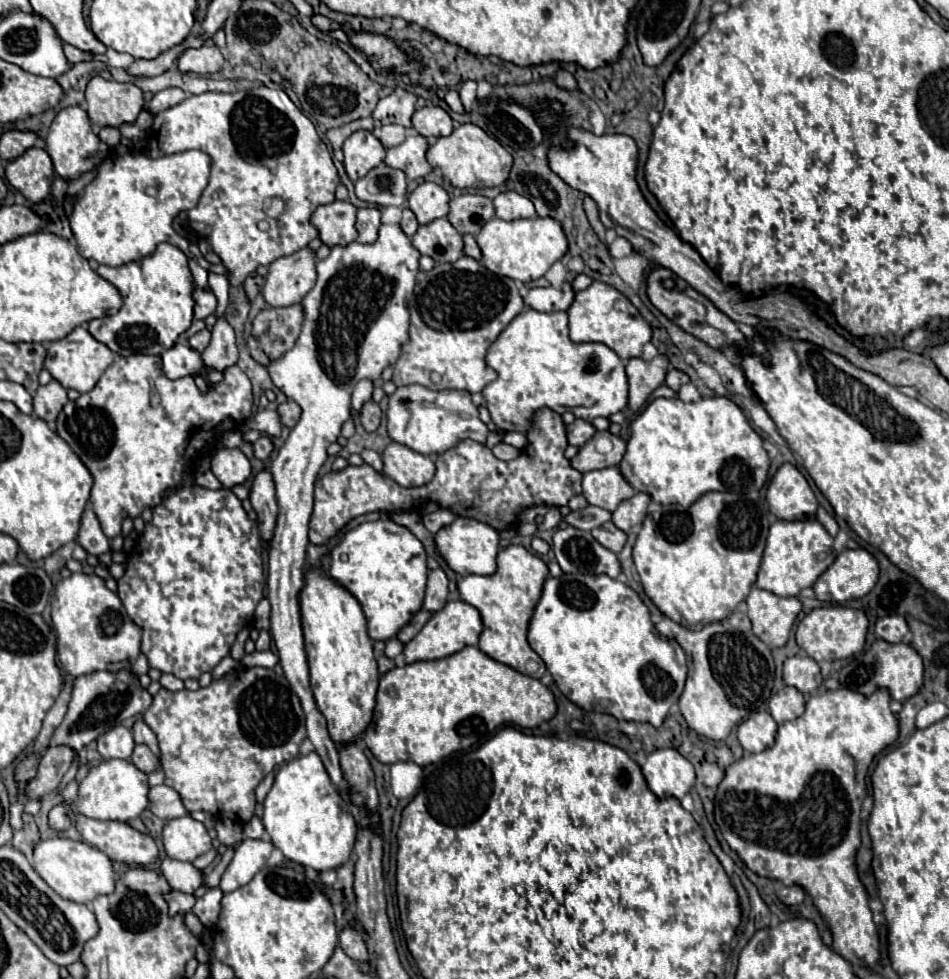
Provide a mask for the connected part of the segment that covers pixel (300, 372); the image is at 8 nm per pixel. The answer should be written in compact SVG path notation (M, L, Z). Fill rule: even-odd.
M389 206L381 210L381 225L379 239L373 245L361 245L357 241L333 247L327 259L317 261L317 283L305 295L303 309L305 321L301 327L301 335L295 341L293 349L283 353L275 359L267 369L273 379L273 385L285 393L287 399L293 399L303 409L301 419L291 429L285 445L279 449L277 457L271 461L271 477L277 489L277 503L279 503L279 517L275 535L271 539L269 551L269 603L271 603L271 637L277 647L279 663L283 673L291 685L291 689L301 699L305 717L307 717L307 737L311 739L315 753L323 759L323 765L335 783L335 787L343 793L349 793L347 781L343 779L343 771L339 767L339 753L337 745L329 737L327 723L321 711L315 707L315 697L309 685L309 667L307 655L303 645L303 631L301 631L301 613L299 613L299 591L303 587L303 571L307 565L305 547L307 547L307 531L309 519L313 513L313 483L321 465L327 461L327 447L337 441L341 433L341 425L349 419L351 411L351 393L353 387L361 379L377 379L387 365L393 365L401 353L401 345L409 341L409 299L413 295L413 287L419 273L419 257L421 253L413 247L411 239L403 233L400 227L402 207Z

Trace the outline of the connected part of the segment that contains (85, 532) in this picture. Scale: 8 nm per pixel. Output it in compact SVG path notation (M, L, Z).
M89 507L83 511L81 529L77 533L77 541L91 555L103 555L103 553L107 553L110 549L109 539L101 531L99 519L93 513L93 509L89 509Z

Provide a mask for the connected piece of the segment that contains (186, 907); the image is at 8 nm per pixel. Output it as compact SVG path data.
M171 889L171 891L167 891L167 903L169 903L171 915L185 917L193 909L193 905L197 903L197 897L183 893L183 891L177 891L177 889Z

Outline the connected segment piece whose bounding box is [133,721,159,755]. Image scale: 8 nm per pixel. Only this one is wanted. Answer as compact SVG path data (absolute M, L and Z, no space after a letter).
M143 721L137 723L137 725L133 727L133 735L135 735L135 741L137 741L137 743L145 743L145 745L149 745L151 751L153 751L155 755L159 753L157 737L155 737L155 733L153 733L153 731L143 723Z

